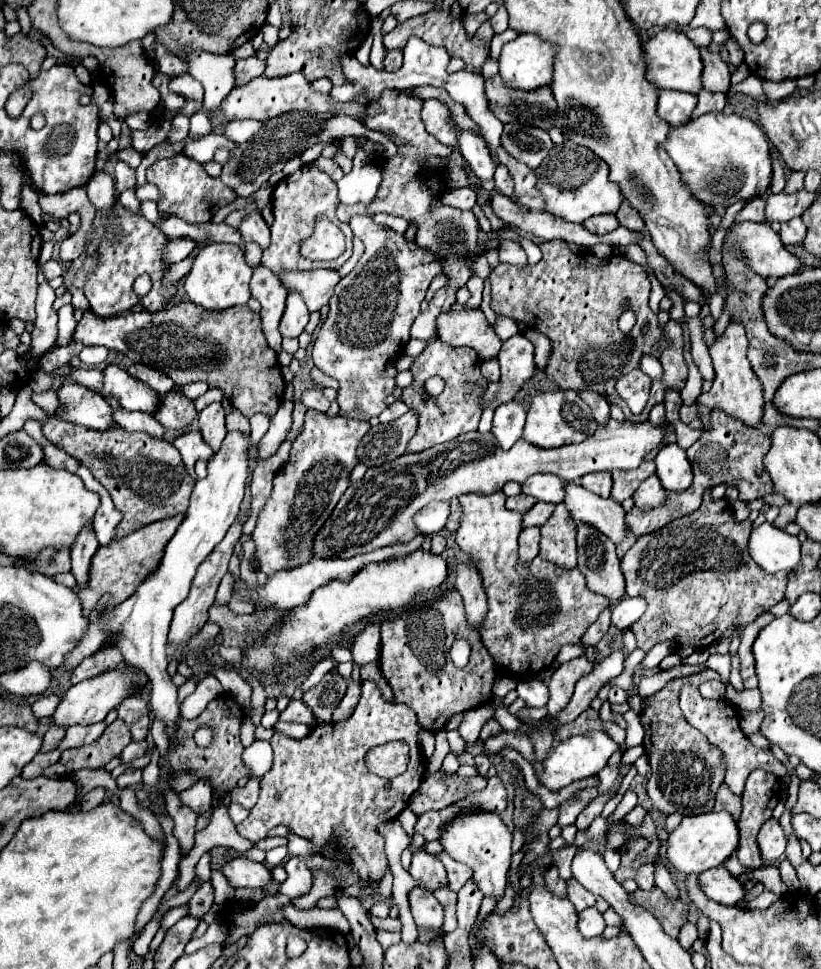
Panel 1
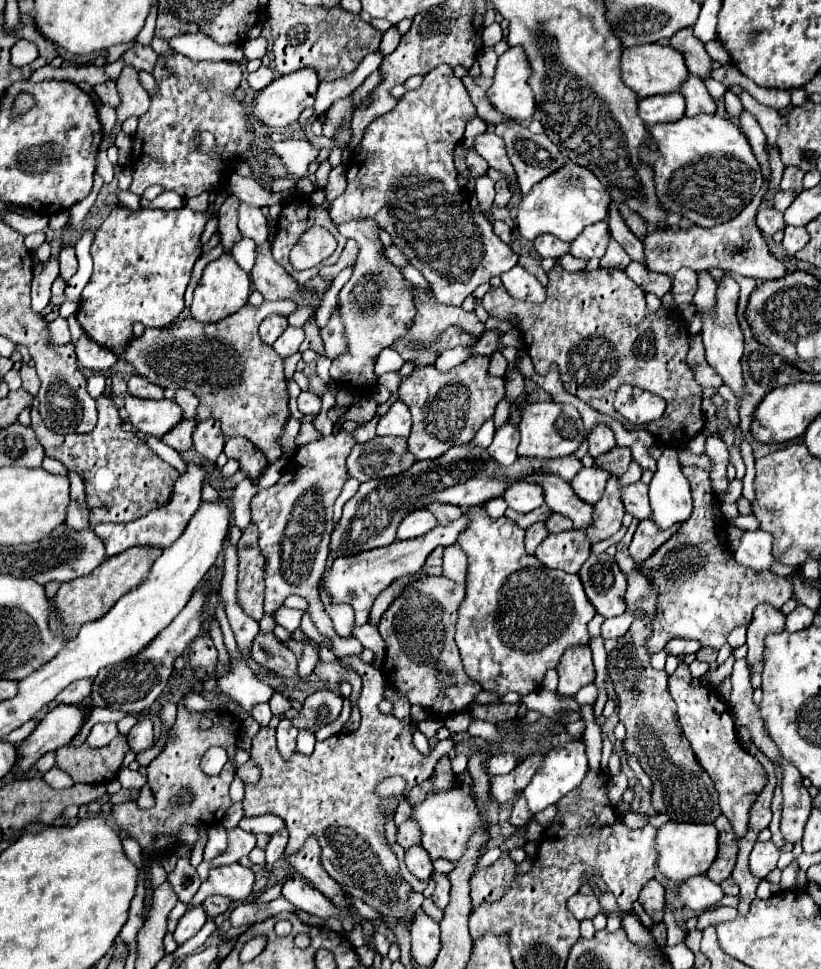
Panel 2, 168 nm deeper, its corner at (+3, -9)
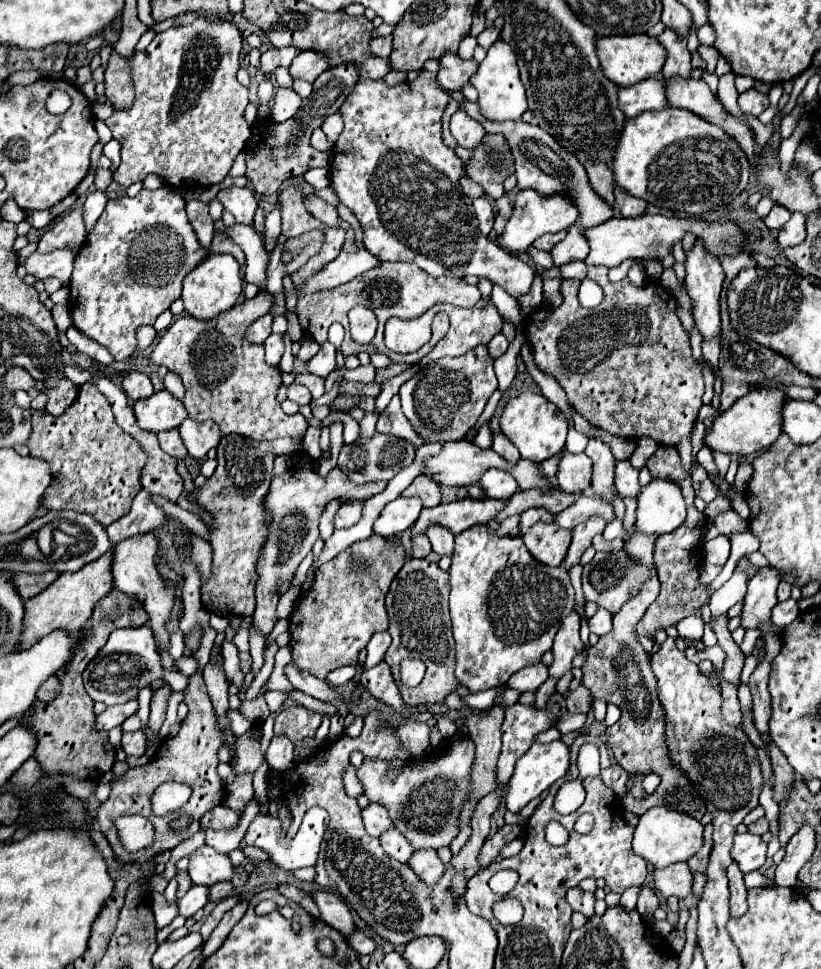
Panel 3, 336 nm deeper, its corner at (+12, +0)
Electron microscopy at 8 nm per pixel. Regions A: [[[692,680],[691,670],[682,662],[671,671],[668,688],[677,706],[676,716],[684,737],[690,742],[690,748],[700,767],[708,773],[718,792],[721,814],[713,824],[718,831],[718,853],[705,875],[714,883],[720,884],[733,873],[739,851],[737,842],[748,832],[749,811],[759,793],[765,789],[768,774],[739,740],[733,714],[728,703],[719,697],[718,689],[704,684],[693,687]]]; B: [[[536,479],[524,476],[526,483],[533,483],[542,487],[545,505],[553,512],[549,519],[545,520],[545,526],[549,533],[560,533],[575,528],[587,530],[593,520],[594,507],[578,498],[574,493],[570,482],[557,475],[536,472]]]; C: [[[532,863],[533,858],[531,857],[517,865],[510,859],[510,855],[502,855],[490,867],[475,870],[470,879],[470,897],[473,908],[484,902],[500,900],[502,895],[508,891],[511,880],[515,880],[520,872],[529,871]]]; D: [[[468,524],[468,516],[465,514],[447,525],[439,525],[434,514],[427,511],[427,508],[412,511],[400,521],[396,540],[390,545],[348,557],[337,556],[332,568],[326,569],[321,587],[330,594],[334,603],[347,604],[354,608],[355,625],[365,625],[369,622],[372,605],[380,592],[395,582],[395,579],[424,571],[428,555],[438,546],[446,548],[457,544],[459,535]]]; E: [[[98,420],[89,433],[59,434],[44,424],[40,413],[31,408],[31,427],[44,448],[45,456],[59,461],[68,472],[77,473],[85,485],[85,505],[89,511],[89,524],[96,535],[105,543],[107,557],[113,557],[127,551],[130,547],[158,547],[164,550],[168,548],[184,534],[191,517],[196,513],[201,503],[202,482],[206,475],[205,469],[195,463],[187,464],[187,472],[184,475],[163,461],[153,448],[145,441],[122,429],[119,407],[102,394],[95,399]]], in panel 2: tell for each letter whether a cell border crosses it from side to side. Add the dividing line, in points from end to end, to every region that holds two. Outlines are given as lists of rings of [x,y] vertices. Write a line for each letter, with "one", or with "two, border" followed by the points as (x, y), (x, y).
A: two, border (720, 814), (726, 817), (731, 826), (733, 837), (737, 841)
B: two, border (553, 513), (559, 512), (566, 516), (572, 522), (574, 528)
C: one
D: two, border (438, 524), (424, 534), (419, 534), (414, 538), (396, 540)
E: two, border (180, 474), (173, 482), (171, 495), (165, 504), (133, 520), (99, 523), (93, 528)

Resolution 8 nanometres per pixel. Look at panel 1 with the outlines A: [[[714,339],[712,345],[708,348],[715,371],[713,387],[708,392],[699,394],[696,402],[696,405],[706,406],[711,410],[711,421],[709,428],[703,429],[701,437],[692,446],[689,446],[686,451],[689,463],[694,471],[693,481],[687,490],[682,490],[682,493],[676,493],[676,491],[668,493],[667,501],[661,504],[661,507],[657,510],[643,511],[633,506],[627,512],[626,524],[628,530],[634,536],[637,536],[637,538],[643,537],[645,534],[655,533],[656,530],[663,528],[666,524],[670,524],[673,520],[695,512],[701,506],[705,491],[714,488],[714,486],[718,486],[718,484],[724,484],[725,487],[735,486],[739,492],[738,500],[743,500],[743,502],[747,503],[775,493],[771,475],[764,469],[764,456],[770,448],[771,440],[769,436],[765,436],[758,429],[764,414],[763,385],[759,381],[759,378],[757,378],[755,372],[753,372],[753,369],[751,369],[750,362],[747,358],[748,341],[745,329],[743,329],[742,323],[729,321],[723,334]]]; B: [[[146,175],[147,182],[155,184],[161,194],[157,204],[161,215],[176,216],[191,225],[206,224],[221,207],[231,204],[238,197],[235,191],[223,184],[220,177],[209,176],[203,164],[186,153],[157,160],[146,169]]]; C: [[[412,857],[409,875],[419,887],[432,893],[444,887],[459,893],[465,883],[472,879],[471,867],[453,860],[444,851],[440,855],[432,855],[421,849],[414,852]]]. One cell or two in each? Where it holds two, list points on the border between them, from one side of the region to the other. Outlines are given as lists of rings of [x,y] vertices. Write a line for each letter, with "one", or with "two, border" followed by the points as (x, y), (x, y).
A: two, border (711, 410), (713, 408), (720, 409), (740, 420), (745, 425), (757, 428)
B: one
C: two, border (437, 855), (436, 857), (445, 868), (448, 886)

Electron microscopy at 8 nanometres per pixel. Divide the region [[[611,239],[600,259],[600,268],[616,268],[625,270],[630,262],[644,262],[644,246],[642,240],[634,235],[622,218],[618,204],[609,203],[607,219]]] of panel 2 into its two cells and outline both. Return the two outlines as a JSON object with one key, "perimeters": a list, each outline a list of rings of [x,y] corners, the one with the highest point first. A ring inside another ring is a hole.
{"perimeters":[[[[614,200],[609,203],[608,216],[605,221],[608,222],[611,238],[620,243],[624,251],[628,253],[628,256],[633,259],[633,262],[643,263],[645,255],[642,240],[636,237],[634,232],[626,225],[618,204]]],[[[611,238],[604,257],[600,259],[600,268],[625,270],[630,265],[630,262],[633,262],[633,259],[628,256],[628,253],[624,251],[620,243],[616,242],[614,238]]]]}

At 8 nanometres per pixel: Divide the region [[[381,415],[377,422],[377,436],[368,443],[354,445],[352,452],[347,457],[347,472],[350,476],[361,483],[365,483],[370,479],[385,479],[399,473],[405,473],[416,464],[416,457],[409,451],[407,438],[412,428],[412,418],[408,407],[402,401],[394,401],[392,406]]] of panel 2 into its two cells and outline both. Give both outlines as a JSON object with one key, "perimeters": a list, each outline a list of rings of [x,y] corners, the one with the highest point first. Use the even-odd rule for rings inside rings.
{"perimeters":[[[[394,401],[377,422],[377,436],[408,438],[412,428],[412,418],[408,407],[402,401]]],[[[375,436],[368,443],[354,445],[352,452],[347,457],[347,472],[361,484],[370,479],[385,479],[405,473],[409,467],[412,467],[412,464],[416,463],[416,457],[408,449],[407,438]]]]}

